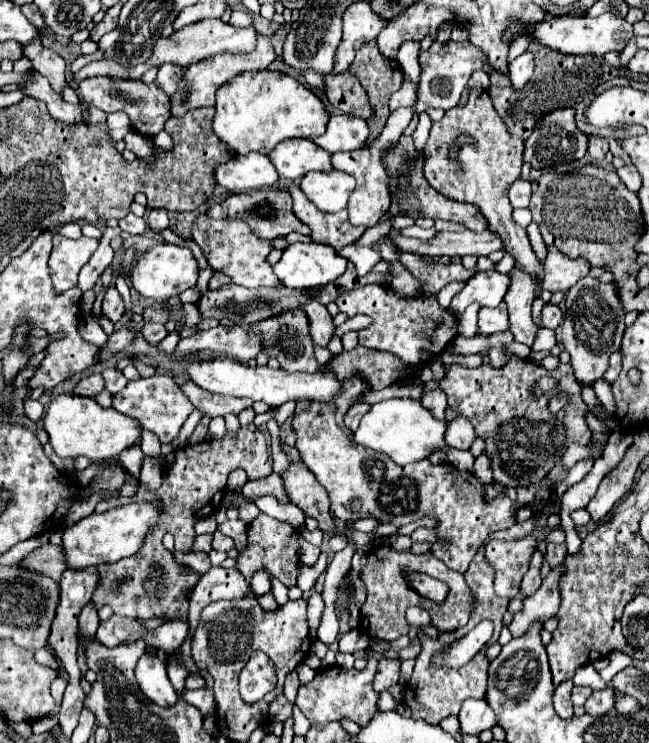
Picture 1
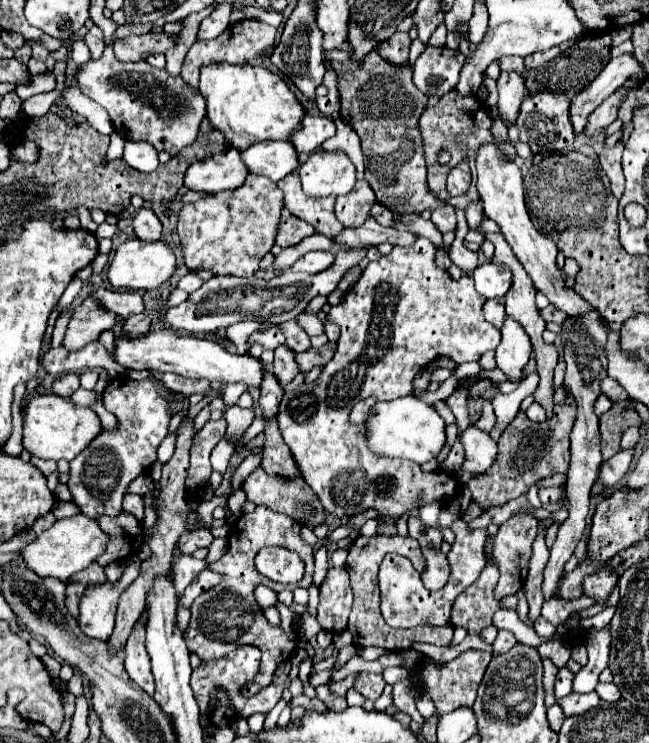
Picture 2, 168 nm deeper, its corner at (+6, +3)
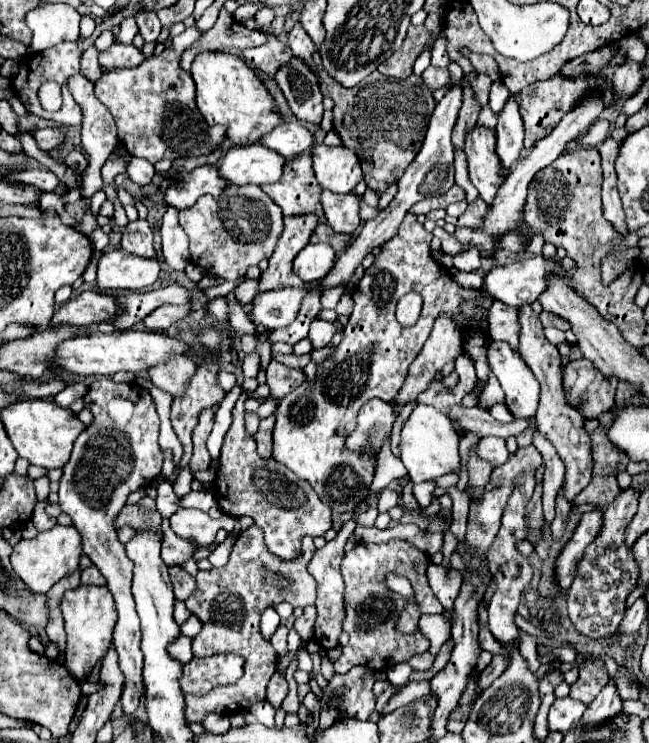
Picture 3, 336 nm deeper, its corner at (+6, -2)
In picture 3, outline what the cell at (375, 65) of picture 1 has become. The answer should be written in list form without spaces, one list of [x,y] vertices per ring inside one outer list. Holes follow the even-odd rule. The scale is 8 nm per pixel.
[[[319,53],[313,55],[313,61],[319,71],[321,93],[329,95],[335,101],[333,129],[339,133],[343,145],[351,147],[359,155],[367,187],[375,193],[385,193],[389,185],[397,183],[403,177],[407,163],[415,159],[419,147],[423,145],[427,119],[435,109],[431,91],[417,75],[409,75],[407,79],[391,79],[379,71],[373,71],[363,83],[347,89],[339,85],[339,81],[331,79],[331,75],[327,75],[321,65]]]

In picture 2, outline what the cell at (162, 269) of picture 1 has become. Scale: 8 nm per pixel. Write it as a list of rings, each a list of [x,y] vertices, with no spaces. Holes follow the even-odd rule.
[[[133,238],[133,240],[123,242],[115,250],[115,256],[107,268],[107,280],[113,288],[151,290],[151,288],[159,288],[163,282],[167,282],[173,272],[175,272],[175,254],[171,252],[171,248],[165,242],[159,240],[153,244],[145,244],[145,242],[139,242],[137,238]]]

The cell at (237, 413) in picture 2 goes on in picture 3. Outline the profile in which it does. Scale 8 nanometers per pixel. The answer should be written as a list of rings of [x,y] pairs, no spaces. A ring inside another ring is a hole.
[[[243,393],[233,407],[233,423],[223,439],[221,449],[221,469],[215,479],[215,497],[219,507],[229,515],[251,515],[255,523],[265,531],[265,543],[271,553],[281,559],[293,559],[301,553],[301,537],[303,535],[325,535],[331,529],[331,509],[321,503],[311,485],[293,475],[287,467],[277,463],[275,459],[263,461],[255,451],[255,439],[245,431],[245,407],[243,401],[247,395]]]

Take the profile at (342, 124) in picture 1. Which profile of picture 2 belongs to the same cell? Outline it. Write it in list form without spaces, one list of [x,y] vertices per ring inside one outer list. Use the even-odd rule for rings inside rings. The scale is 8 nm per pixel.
[[[305,116],[301,120],[301,128],[291,134],[291,144],[295,146],[297,154],[311,154],[315,152],[327,138],[335,136],[335,124],[327,116]]]

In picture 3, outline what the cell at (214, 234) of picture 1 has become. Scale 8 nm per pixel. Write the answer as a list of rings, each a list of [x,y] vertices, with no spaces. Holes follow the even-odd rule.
[[[229,185],[219,199],[203,195],[193,207],[179,211],[179,225],[189,235],[191,261],[207,275],[235,281],[245,275],[251,265],[269,259],[283,233],[283,215],[279,205],[259,185]],[[261,239],[261,241],[239,241]]]

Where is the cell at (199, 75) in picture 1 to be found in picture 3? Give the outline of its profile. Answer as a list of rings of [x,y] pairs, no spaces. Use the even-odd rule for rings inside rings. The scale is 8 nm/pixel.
[[[221,9],[217,23],[199,41],[195,41],[189,49],[183,51],[179,65],[181,65],[183,71],[189,71],[193,59],[199,53],[223,51],[223,49],[227,49],[227,51],[231,51],[231,49],[245,51],[249,47],[259,47],[265,41],[267,41],[265,31],[247,29],[243,23],[239,23],[239,27],[237,27],[237,21],[225,9]]]

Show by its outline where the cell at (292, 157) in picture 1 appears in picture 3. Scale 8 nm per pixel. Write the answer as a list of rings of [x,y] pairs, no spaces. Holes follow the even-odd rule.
[[[253,143],[249,147],[233,147],[219,163],[219,173],[233,185],[265,185],[277,183],[283,175],[283,159],[277,151]]]

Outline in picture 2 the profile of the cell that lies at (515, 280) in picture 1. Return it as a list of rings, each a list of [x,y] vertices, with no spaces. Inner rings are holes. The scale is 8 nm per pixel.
[[[505,318],[501,336],[501,344],[495,348],[497,368],[505,372],[509,382],[521,382],[525,364],[531,358],[531,342],[525,330],[517,322],[511,322],[511,318]]]

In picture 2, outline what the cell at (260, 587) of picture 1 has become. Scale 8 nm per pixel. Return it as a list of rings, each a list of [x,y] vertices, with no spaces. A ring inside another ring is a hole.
[[[257,586],[255,598],[257,598],[257,602],[259,602],[259,606],[261,606],[263,610],[277,604],[277,594],[275,594],[271,588],[267,588],[267,586]]]

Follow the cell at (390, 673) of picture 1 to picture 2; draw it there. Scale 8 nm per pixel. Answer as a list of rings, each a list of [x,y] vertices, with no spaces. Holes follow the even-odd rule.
[[[361,672],[357,674],[355,678],[355,684],[353,688],[363,694],[363,698],[367,700],[377,700],[385,688],[385,682],[383,682],[383,676],[381,674],[369,674],[369,672]]]

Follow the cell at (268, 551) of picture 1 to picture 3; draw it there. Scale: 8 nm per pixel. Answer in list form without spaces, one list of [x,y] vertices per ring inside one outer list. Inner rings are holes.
[[[251,525],[249,529],[239,533],[239,537],[233,545],[229,563],[225,567],[221,567],[221,569],[213,567],[209,571],[197,573],[197,591],[193,593],[193,597],[189,597],[185,601],[187,609],[193,615],[197,615],[203,623],[201,633],[197,637],[193,637],[193,655],[195,657],[209,657],[209,655],[217,655],[217,653],[243,655],[247,659],[245,667],[247,667],[249,675],[245,673],[239,679],[239,683],[235,683],[235,685],[215,687],[211,693],[207,693],[203,697],[187,695],[185,697],[185,703],[187,703],[185,715],[189,721],[203,721],[209,713],[243,711],[255,703],[266,700],[266,688],[275,673],[275,663],[277,663],[279,655],[273,651],[273,645],[269,641],[265,641],[265,637],[261,635],[261,629],[259,629],[261,613],[265,611],[265,607],[273,607],[281,601],[289,601],[293,607],[307,607],[311,603],[315,603],[315,579],[311,579],[311,575],[307,573],[307,563],[309,563],[311,555],[315,553],[313,539],[303,537],[301,547],[303,547],[303,555],[299,555],[299,559],[283,561],[277,555],[271,555],[267,551],[263,531],[259,531],[259,527],[255,527],[255,525]],[[263,565],[291,577],[293,587],[291,589],[275,589],[275,587],[265,585],[261,581]]]

